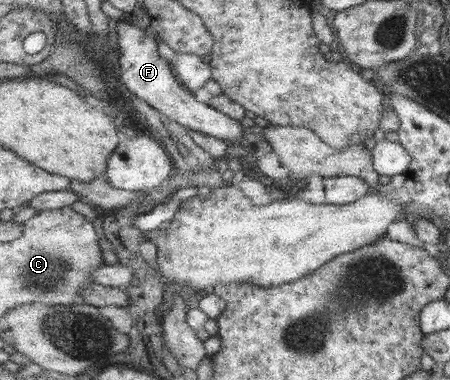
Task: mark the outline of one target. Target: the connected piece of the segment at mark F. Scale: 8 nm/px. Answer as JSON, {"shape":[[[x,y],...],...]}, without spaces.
{"shape":[[[121,18],[116,32],[122,80],[133,95],[156,109],[161,116],[166,116],[168,120],[179,123],[187,131],[195,130],[195,132],[215,136],[215,138],[233,142],[236,145],[241,141],[242,136],[245,138],[247,122],[231,118],[209,104],[201,104],[191,94],[191,91],[176,78],[170,62],[160,53],[159,42],[149,38],[142,26],[138,26],[134,21],[130,22],[126,18]]]}

